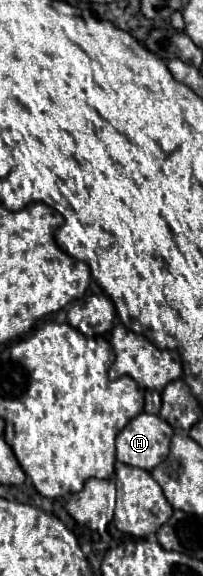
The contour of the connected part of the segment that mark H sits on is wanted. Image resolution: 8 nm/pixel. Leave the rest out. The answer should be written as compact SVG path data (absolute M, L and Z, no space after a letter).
M141 412L117 434L117 460L153 470L167 458L171 436L173 428L161 416Z

